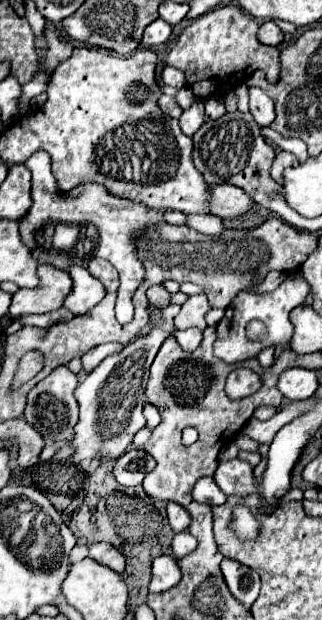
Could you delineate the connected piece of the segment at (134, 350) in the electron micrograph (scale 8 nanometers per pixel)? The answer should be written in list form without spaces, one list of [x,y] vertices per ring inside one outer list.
[[[180,305],[166,307],[162,311],[162,321],[158,325],[154,325],[148,335],[134,339],[132,343],[126,345],[124,351],[108,355],[92,373],[86,375],[86,379],[76,389],[76,399],[80,403],[80,419],[74,425],[72,439],[64,441],[64,443],[46,445],[40,454],[42,462],[50,461],[62,445],[68,445],[74,449],[74,455],[70,455],[72,463],[80,463],[86,459],[92,461],[94,457],[98,457],[102,461],[106,461],[106,459],[116,461],[118,457],[122,457],[128,451],[134,435],[146,423],[140,405],[144,405],[144,401],[146,401],[144,391],[146,391],[146,383],[148,383],[150,363],[154,361],[158,347],[174,331],[172,319],[178,315],[178,311],[180,311]]]

